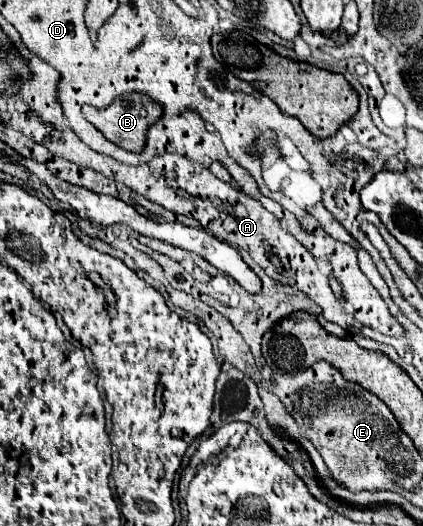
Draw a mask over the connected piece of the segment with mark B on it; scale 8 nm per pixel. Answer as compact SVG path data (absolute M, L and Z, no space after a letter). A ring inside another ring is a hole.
M126 94L120 96L118 100L112 102L112 106L108 106L106 110L98 110L94 106L82 106L82 112L86 116L88 122L92 122L110 142L122 146L124 150L130 152L142 152L142 148L146 146L146 134L148 128L160 118L162 110L158 108L158 104L146 100L146 96L138 96L138 94Z

